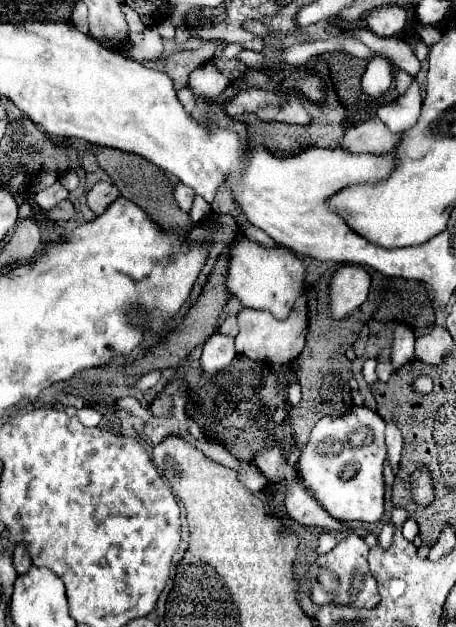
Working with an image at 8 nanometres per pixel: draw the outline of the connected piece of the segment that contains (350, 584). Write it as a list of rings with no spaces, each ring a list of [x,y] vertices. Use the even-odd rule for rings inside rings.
[[[350,533],[348,537],[344,537],[330,553],[326,555],[320,555],[316,559],[316,563],[312,563],[308,567],[308,581],[312,585],[312,591],[310,591],[310,599],[314,603],[326,603],[326,601],[336,601],[336,603],[342,603],[342,605],[356,605],[356,607],[366,607],[366,609],[372,609],[380,603],[380,595],[378,595],[378,585],[376,585],[376,579],[372,577],[370,569],[368,569],[368,563],[366,563],[366,557],[368,557],[368,545],[364,543],[364,539],[356,533]],[[318,567],[328,567],[330,571],[334,571],[340,579],[340,589],[338,593],[324,593],[320,589],[318,583],[314,583],[314,573]]]

